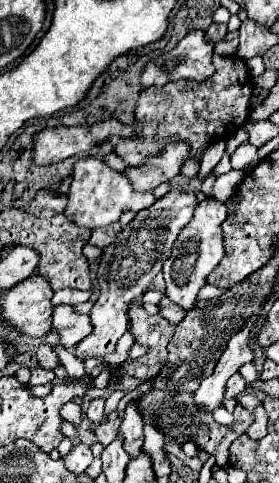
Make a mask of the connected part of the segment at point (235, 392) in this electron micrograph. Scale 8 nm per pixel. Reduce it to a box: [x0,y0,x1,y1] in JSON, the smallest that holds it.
[226,373,246,397]

